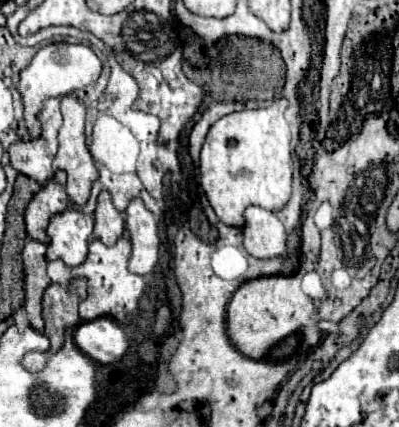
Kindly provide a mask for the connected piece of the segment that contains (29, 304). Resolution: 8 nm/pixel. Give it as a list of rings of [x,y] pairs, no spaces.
[[[29,241],[23,247],[23,265],[25,265],[25,311],[31,327],[43,331],[43,317],[41,317],[41,299],[45,289],[49,287],[51,279],[45,273],[45,245],[39,241]]]

